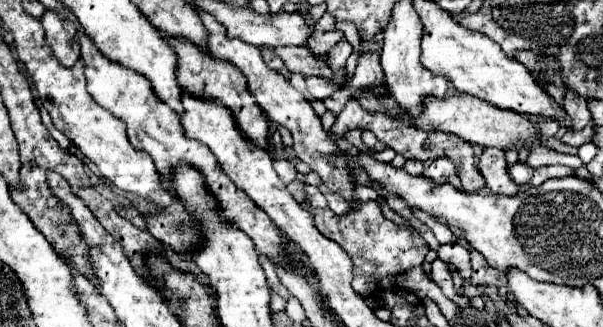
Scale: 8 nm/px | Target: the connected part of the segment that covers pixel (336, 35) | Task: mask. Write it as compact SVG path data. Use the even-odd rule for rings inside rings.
M332 29L332 31L312 31L312 37L308 39L308 47L318 57L326 57L328 49L332 45L336 45L336 41L340 41L342 37L344 37L344 33L340 29Z

